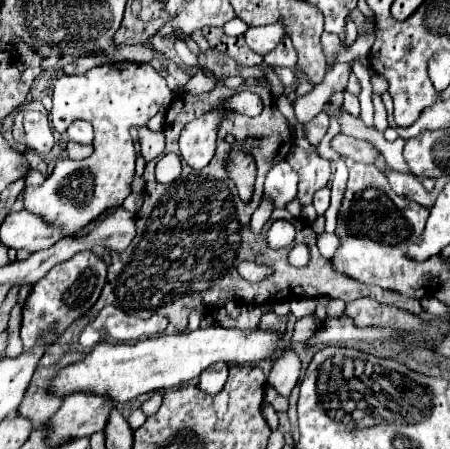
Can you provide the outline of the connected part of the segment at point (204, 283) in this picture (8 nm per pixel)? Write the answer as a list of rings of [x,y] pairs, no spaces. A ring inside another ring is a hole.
[[[243,84],[251,92],[255,92],[263,100],[263,112],[255,118],[247,118],[241,114],[231,114],[221,130],[219,130],[219,148],[213,160],[203,168],[203,170],[193,170],[187,164],[183,166],[181,176],[171,182],[171,184],[161,184],[155,178],[155,162],[149,162],[145,166],[145,190],[143,190],[143,206],[137,212],[137,236],[133,238],[131,246],[117,254],[111,254],[111,264],[109,264],[109,274],[107,282],[103,288],[103,294],[99,296],[97,304],[81,316],[75,324],[71,324],[65,334],[57,340],[57,344],[49,346],[39,360],[33,380],[25,392],[25,400],[21,402],[21,408],[17,408],[17,414],[25,416],[31,420],[31,428],[37,428],[37,424],[45,424],[61,406],[61,398],[49,396],[49,380],[65,366],[71,362],[79,360],[79,336],[83,328],[97,318],[101,308],[105,304],[113,304],[121,308],[127,314],[139,316],[139,318],[149,318],[151,314],[165,314],[169,320],[169,326],[165,332],[185,332],[187,330],[187,316],[195,306],[205,306],[207,312],[213,312],[217,306],[223,306],[227,298],[237,300],[239,304],[265,304],[265,302],[281,302],[289,300],[293,296],[305,296],[305,298],[339,298],[343,302],[353,302],[357,298],[369,296],[375,298],[379,304],[389,304],[397,306],[401,310],[421,314],[421,304],[415,298],[403,298],[397,292],[383,290],[381,286],[371,286],[371,284],[361,284],[353,278],[347,278],[343,274],[333,272],[331,262],[325,260],[319,250],[317,250],[317,234],[303,222],[289,218],[289,222],[297,228],[297,236],[291,246],[271,250],[265,244],[265,232],[267,228],[283,218],[281,212],[273,212],[271,220],[263,226],[263,234],[257,236],[249,228],[251,220],[251,208],[257,208],[261,202],[261,188],[265,182],[265,174],[269,168],[273,168],[281,156],[285,158],[285,150],[291,150],[293,138],[287,120],[277,112],[275,98],[269,90],[261,86],[251,86]],[[233,134],[239,140],[245,138],[257,138],[257,144],[253,146],[253,154],[257,154],[257,182],[255,182],[255,194],[253,202],[245,204],[233,180],[225,172],[225,156],[227,156],[227,142],[225,136]],[[295,244],[307,244],[311,252],[311,260],[303,268],[295,268],[289,264],[287,256]],[[241,260],[257,260],[261,264],[269,264],[275,268],[275,274],[267,278],[265,282],[247,282],[237,274],[237,264]]]

